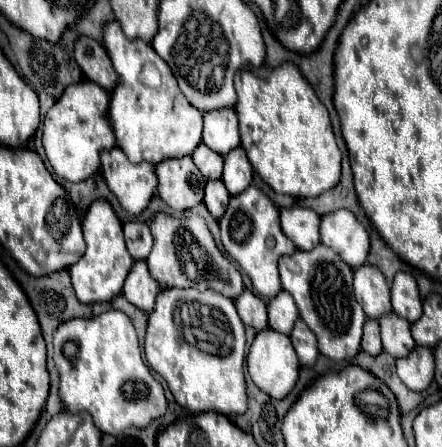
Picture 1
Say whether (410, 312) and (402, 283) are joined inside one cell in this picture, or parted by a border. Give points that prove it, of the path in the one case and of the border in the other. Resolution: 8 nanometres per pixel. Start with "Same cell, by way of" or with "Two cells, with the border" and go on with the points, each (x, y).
Same cell, by way of (413, 308), (396, 294)

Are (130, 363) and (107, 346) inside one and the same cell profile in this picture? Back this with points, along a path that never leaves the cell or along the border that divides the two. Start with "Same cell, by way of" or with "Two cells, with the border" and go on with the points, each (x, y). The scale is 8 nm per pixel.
Same cell, by way of (120, 352)

